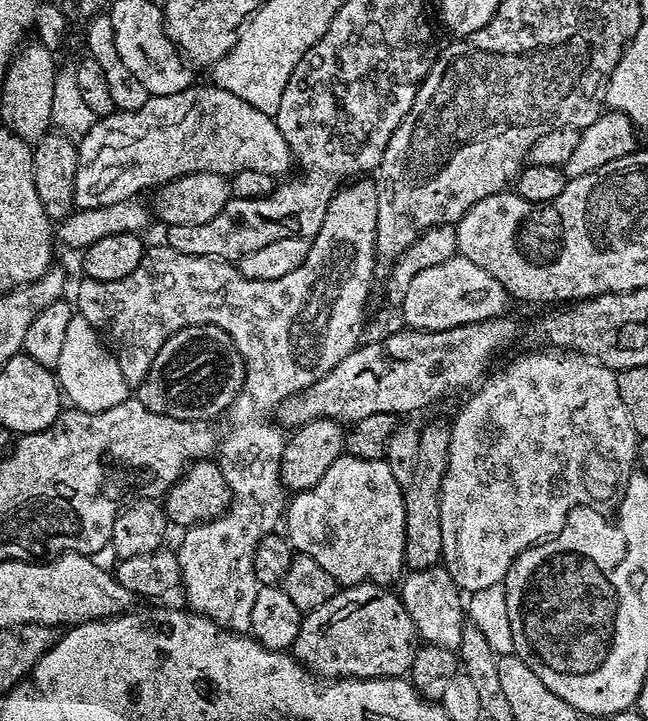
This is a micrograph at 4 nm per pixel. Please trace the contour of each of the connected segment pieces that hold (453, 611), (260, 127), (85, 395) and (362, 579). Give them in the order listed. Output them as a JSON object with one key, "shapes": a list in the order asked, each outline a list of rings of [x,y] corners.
{"shapes":[[[[437,566],[421,572],[409,571],[403,577],[400,586],[398,595],[410,618],[414,618],[414,626],[420,634],[421,641],[443,648],[459,649],[466,623],[466,604],[462,599],[461,589],[456,587],[448,569]]],[[[193,86],[182,90],[178,94],[166,94],[165,96],[149,96],[146,106],[142,106],[133,112],[117,110],[108,116],[102,116],[97,119],[95,126],[91,128],[84,136],[79,137],[78,147],[78,174],[74,178],[74,205],[77,209],[81,208],[101,208],[102,206],[114,206],[123,200],[130,200],[139,197],[139,192],[144,192],[147,188],[152,190],[159,189],[160,185],[168,184],[172,180],[176,180],[179,176],[186,174],[194,174],[195,172],[213,172],[219,176],[227,176],[229,178],[236,175],[242,170],[262,170],[262,174],[270,174],[274,178],[280,178],[285,175],[284,171],[288,167],[293,167],[292,151],[286,142],[286,138],[282,134],[282,130],[278,130],[275,119],[266,114],[262,114],[262,110],[254,110],[254,106],[250,106],[250,102],[242,102],[242,98],[238,98],[238,94],[230,94],[230,90],[222,90],[215,86],[207,86],[208,88],[199,88]]],[[[79,314],[73,315],[70,326],[66,326],[66,339],[62,342],[62,354],[54,369],[60,381],[60,391],[71,407],[83,412],[101,412],[118,406],[130,396],[130,385],[122,374],[122,366],[108,351],[108,345]]],[[[347,454],[339,456],[334,462],[334,466],[330,466],[330,470],[326,470],[326,474],[322,474],[322,478],[318,478],[318,482],[314,486],[310,486],[310,490],[302,490],[295,493],[287,501],[286,504],[286,528],[288,524],[288,532],[286,531],[286,539],[293,549],[299,555],[314,558],[314,562],[318,562],[318,566],[322,566],[322,570],[336,579],[337,585],[347,586],[350,584],[382,584],[391,585],[391,580],[399,581],[402,573],[405,571],[404,563],[404,543],[406,542],[406,510],[404,509],[404,488],[400,487],[398,482],[394,480],[391,468],[386,459],[367,460],[366,458],[354,458]]]]}

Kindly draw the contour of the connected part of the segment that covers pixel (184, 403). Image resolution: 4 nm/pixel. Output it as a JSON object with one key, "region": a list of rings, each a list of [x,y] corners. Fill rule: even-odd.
{"region":[[[203,324],[178,330],[158,350],[146,378],[138,385],[138,399],[142,406],[154,410],[154,414],[166,414],[179,420],[206,420],[227,413],[236,395],[244,391],[244,358],[234,342],[218,326]]]}

